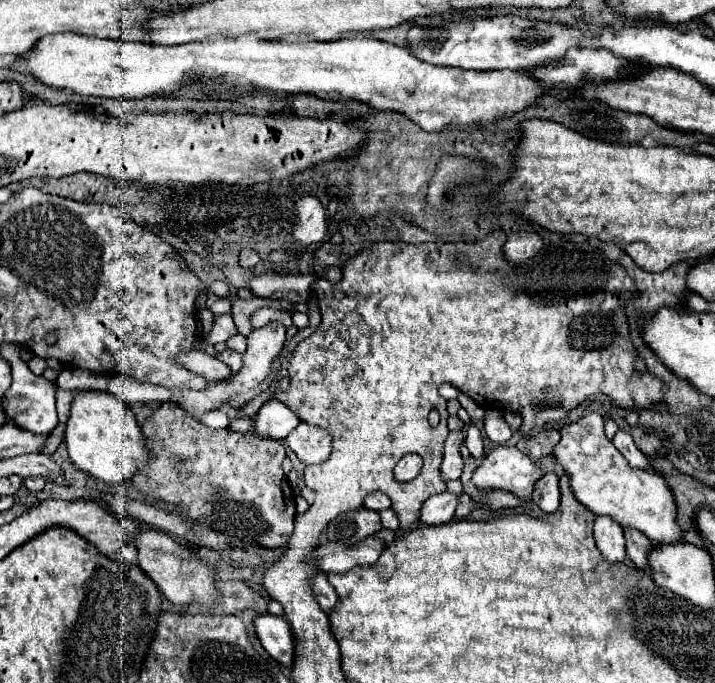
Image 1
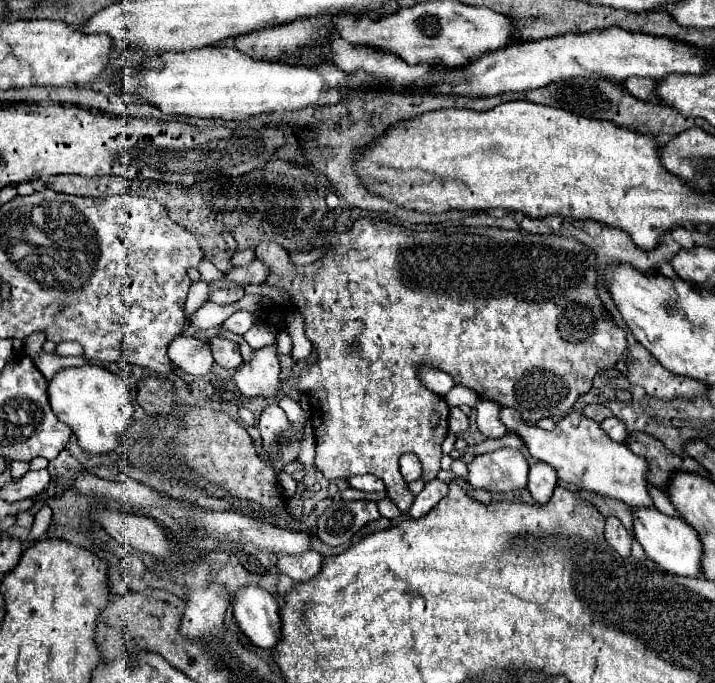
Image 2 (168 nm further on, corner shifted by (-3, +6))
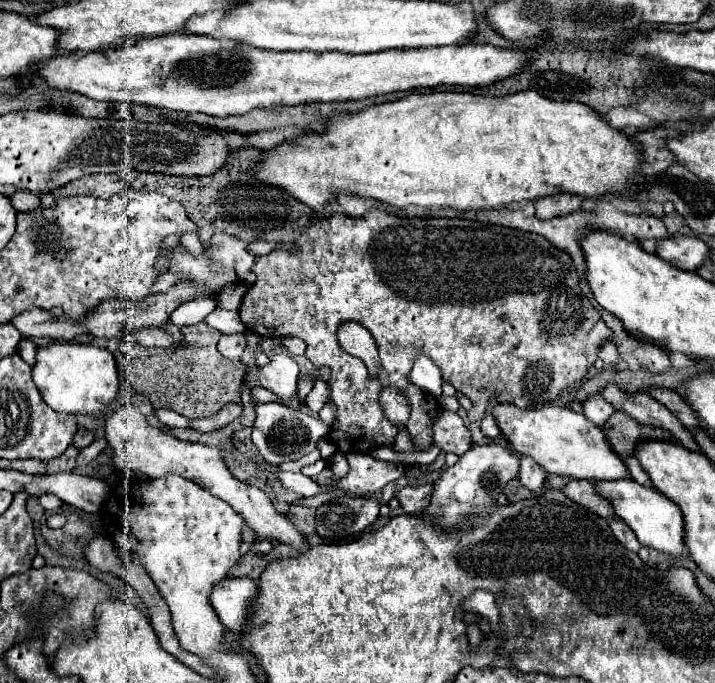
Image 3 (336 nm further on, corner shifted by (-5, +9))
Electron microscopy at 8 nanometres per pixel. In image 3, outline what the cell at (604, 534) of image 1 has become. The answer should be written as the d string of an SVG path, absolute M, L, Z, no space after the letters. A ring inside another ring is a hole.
M613 518L611 522L609 522L609 528L613 530L613 534L615 534L615 538L627 548L627 550L631 550L631 552L639 552L639 548L641 548L641 544L639 544L639 540L635 538L635 534L633 534L633 530L621 520L621 518Z

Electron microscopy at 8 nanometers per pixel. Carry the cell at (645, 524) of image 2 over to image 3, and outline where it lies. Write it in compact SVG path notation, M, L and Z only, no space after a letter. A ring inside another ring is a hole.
M623 480L623 482L599 482L597 484L599 494L607 498L613 504L615 514L635 532L641 546L653 548L657 552L663 552L667 556L679 558L685 552L685 524L683 514L675 502L665 498L661 492L653 488L645 488L637 484L635 480Z

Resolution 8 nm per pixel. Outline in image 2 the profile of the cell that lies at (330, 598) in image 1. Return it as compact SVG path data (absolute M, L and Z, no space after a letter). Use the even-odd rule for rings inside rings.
M307 549L297 555L287 555L287 553L277 553L277 569L283 575L289 575L295 583L309 581L315 577L321 569L323 555L319 555L313 549Z

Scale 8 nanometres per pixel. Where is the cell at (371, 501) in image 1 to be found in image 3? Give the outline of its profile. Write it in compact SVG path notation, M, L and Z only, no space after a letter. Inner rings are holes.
M349 454L349 474L335 482L337 488L349 494L371 494L379 492L389 482L403 476L403 466L393 462L375 460L369 454Z

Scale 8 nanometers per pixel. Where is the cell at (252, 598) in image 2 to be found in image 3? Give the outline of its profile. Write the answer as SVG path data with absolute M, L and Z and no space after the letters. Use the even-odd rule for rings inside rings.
M227 578L213 588L211 606L215 608L223 626L231 632L245 632L251 622L251 608L259 584L251 578Z

